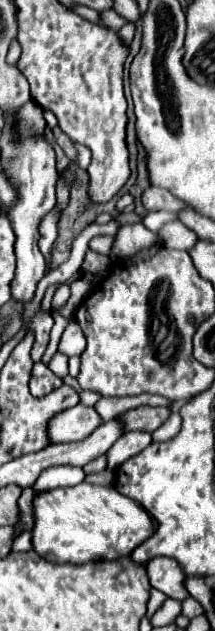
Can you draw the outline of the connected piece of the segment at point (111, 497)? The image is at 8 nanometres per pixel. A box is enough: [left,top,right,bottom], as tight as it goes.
[33,482,155,564]

